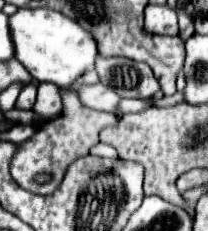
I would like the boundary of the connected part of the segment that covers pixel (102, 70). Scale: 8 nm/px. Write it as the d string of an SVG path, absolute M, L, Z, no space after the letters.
M98 57L96 71L100 83L110 85L120 97L152 97L160 91L160 83L146 63L126 57Z

